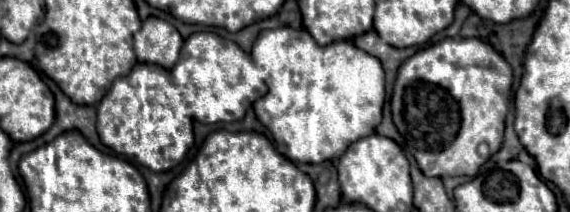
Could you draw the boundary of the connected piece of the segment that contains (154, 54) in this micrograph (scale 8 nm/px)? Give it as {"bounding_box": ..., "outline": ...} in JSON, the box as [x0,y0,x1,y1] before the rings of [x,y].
{"bounding_box":[134,17,184,69],"outline":[[[148,17],[134,35],[134,53],[140,63],[156,63],[164,69],[172,69],[180,57],[182,43],[184,39],[176,27],[160,17]]]}

